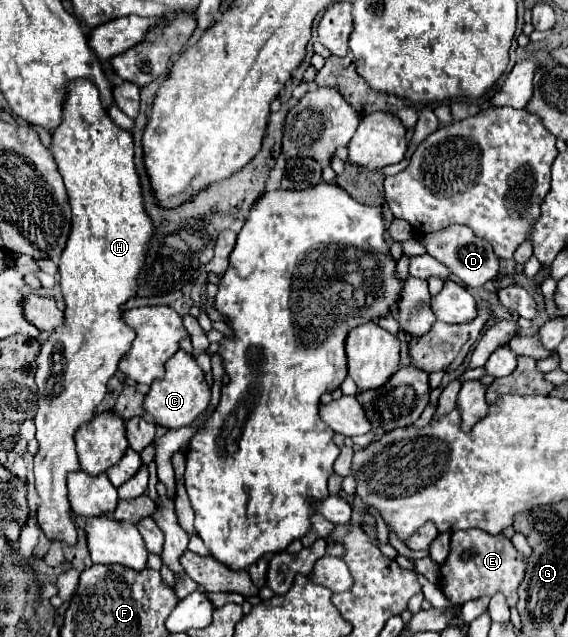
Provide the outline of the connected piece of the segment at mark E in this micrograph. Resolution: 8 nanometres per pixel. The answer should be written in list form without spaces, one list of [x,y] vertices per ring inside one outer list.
[[[482,529],[454,531],[450,537],[450,555],[444,565],[440,565],[440,589],[450,603],[466,603],[478,597],[492,597],[504,593],[510,607],[516,607],[516,589],[524,579],[524,557],[516,551],[512,541],[502,533],[490,535]]]

